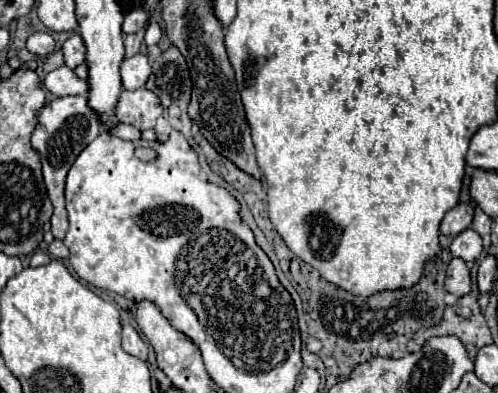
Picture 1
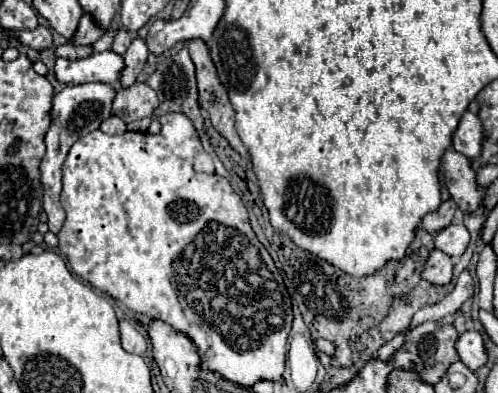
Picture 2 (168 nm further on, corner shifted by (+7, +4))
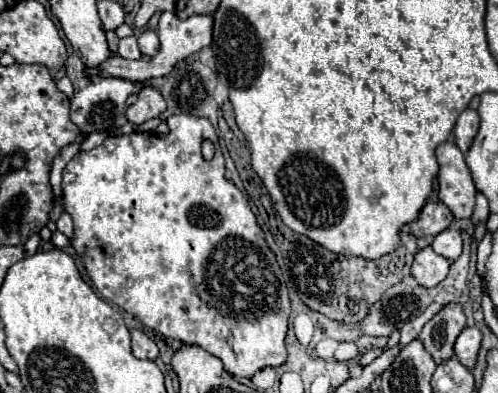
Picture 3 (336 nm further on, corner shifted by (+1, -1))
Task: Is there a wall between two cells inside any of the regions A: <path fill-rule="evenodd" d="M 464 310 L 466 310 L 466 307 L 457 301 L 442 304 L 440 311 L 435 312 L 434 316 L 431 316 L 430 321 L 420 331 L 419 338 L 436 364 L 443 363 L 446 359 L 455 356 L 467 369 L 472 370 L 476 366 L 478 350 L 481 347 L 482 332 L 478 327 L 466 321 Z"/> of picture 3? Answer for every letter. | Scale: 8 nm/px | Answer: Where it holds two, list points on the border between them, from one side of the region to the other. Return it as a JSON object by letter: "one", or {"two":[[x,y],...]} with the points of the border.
{"A":{"two":[[468,324],[454,339],[452,350],[455,355]]}}

